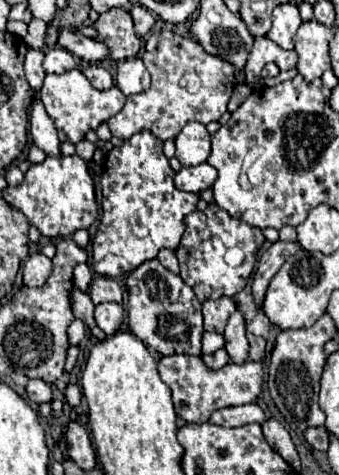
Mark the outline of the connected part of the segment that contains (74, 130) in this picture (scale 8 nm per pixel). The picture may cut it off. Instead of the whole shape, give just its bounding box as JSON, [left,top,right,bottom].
[39,70,127,144]

